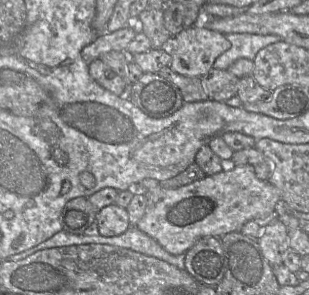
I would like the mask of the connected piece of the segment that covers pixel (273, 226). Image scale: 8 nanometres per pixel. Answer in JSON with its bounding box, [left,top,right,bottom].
[257,219,289,266]

